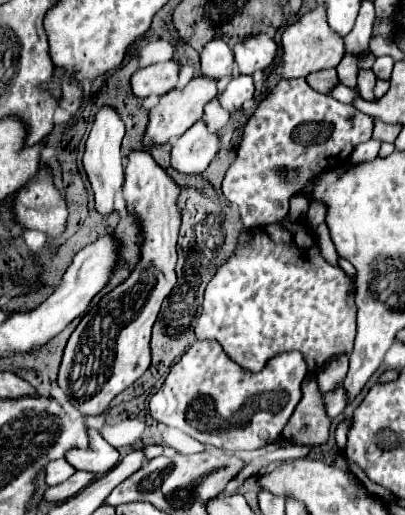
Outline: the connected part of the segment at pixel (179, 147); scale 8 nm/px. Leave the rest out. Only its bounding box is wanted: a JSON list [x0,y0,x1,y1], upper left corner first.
[170,121,218,175]

